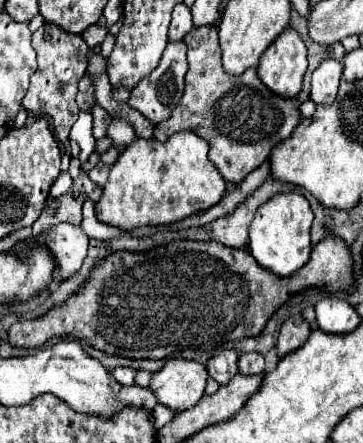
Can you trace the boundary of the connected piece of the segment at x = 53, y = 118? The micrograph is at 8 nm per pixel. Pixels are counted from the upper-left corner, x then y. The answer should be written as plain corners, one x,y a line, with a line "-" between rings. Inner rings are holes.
42,25
32,33
32,45
38,53
38,69
32,77
30,89
22,99
22,107
30,117
46,117
54,129
56,139
64,145
68,143
68,133
78,119
80,109
76,107
78,81
88,67
88,45
80,35
68,35
56,25

